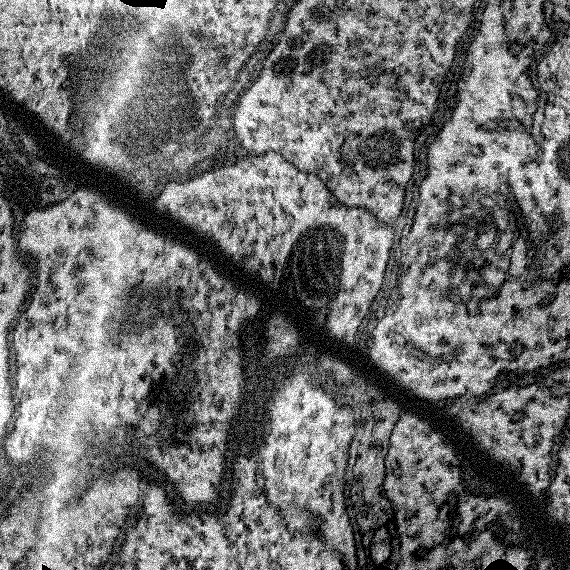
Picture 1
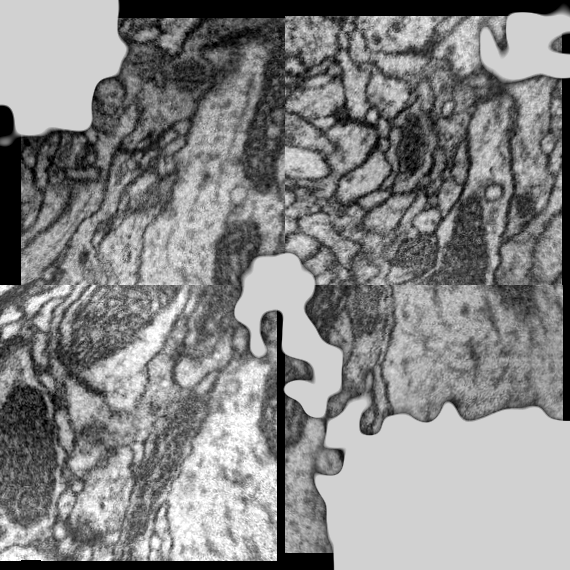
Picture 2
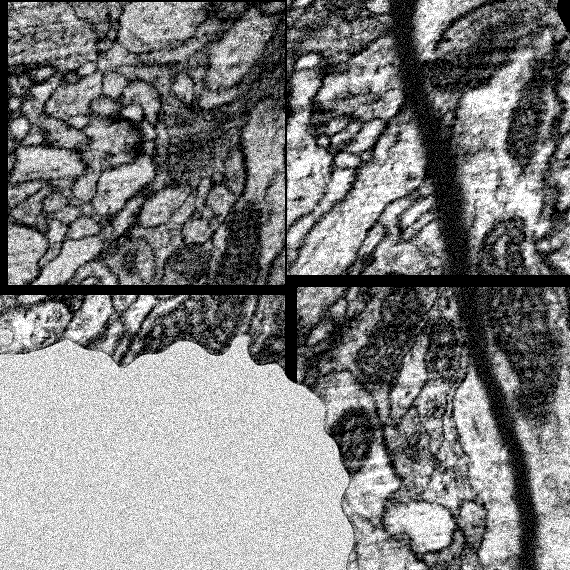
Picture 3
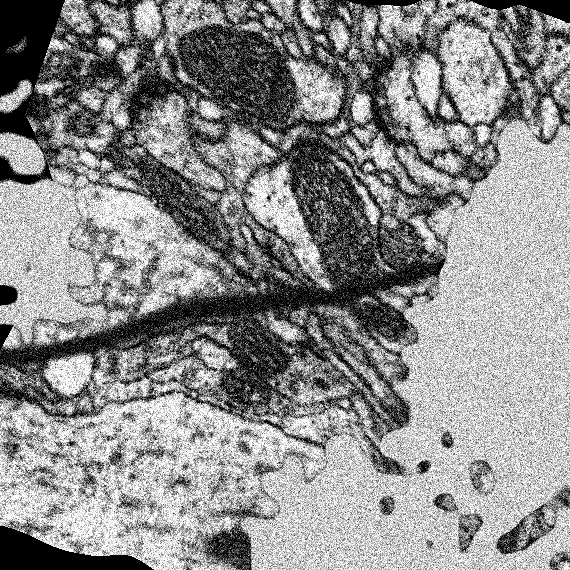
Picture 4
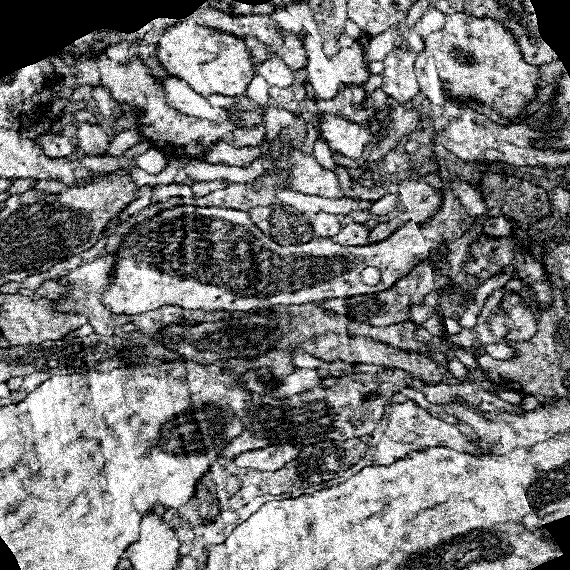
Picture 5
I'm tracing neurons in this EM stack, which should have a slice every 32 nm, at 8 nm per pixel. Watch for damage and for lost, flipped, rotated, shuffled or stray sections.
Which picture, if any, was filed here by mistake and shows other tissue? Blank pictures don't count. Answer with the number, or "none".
1

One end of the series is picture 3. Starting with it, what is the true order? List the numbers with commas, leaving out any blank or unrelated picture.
3, 2, 5, 4

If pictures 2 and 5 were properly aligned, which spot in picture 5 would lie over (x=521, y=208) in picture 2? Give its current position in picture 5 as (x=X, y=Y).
(x=366, y=305)

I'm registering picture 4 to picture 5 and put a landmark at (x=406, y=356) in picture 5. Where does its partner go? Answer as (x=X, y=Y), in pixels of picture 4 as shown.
(x=383, y=382)

